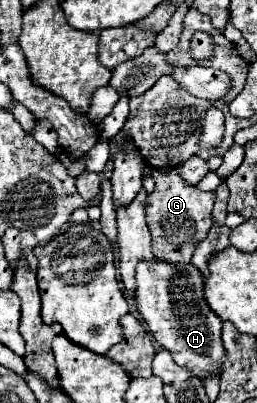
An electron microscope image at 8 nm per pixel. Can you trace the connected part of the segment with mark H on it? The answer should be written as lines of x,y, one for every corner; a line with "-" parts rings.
161,260
155,262
139,262
137,266
137,310
145,320
149,332
157,340
157,344
171,352
173,360
179,366
185,366
197,378
205,380
207,376
221,374
221,364
225,358
223,342
221,342
221,318
211,312
203,298
203,276
195,270
193,264
167,264

